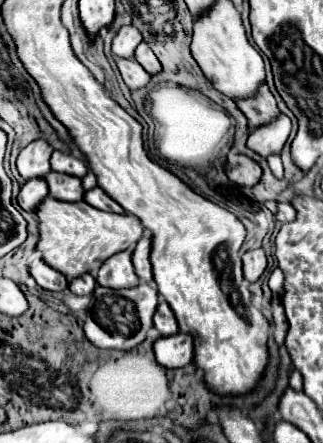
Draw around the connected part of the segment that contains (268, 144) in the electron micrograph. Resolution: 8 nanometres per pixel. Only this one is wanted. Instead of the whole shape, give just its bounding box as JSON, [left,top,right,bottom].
[248,113,290,157]

